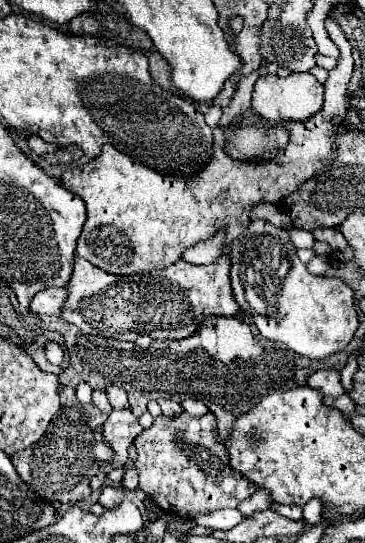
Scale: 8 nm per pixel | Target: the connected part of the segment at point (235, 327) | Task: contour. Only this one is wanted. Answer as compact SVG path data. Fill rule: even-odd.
M245 314L231 318L207 318L193 336L183 340L153 340L147 350L135 350L133 342L111 338L91 338L91 342L87 342L75 326L67 324L67 328L63 328L63 346L69 352L69 366L57 376L59 386L77 388L79 382L87 382L93 390L105 390L109 382L121 384L137 418L147 412L149 400L201 400L217 416L219 438L225 444L231 438L233 422L241 414L253 410L261 398L275 390L305 386L307 378L315 370L341 370L349 356L349 352L337 352L323 360L309 360L293 354L279 342L263 340L263 344L259 344L257 338L253 338L251 322Z

